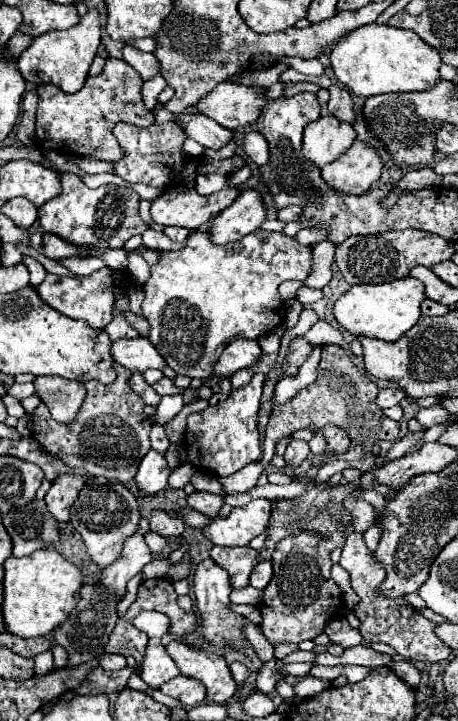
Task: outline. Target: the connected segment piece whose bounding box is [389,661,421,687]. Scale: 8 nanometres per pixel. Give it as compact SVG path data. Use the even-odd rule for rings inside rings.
M393 661L389 667L391 667L391 669L393 669L407 685L411 685L411 687L417 687L417 685L419 685L421 673L419 673L419 669L413 667L411 663L405 663L405 661Z

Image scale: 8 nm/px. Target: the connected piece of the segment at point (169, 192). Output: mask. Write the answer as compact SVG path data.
M175 185L165 189L151 205L153 221L159 225L175 225L185 229L195 229L207 223L213 215L221 213L237 199L239 191L233 187L221 189L219 193L211 193L207 197L195 193L195 189L187 189L183 185Z

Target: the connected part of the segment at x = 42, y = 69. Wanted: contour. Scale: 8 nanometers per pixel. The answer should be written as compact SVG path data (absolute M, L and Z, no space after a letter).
M89 9L87 15L83 15L81 21L77 25L73 25L71 29L51 31L51 33L45 33L43 37L33 39L33 45L29 49L25 49L21 53L21 57L17 59L19 71L25 77L25 81L35 83L35 85L51 83L51 85L59 87L63 93L79 91L85 85L89 67L91 67L93 57L97 53L97 47L101 43L99 25L101 25L99 11Z

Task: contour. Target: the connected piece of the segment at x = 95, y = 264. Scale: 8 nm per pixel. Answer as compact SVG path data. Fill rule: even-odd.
M69 257L69 259L63 259L63 261L59 261L59 263L65 265L69 271L73 271L75 275L91 275L91 273L107 267L105 261L103 261L103 259L97 259L97 257L91 257L91 259Z

